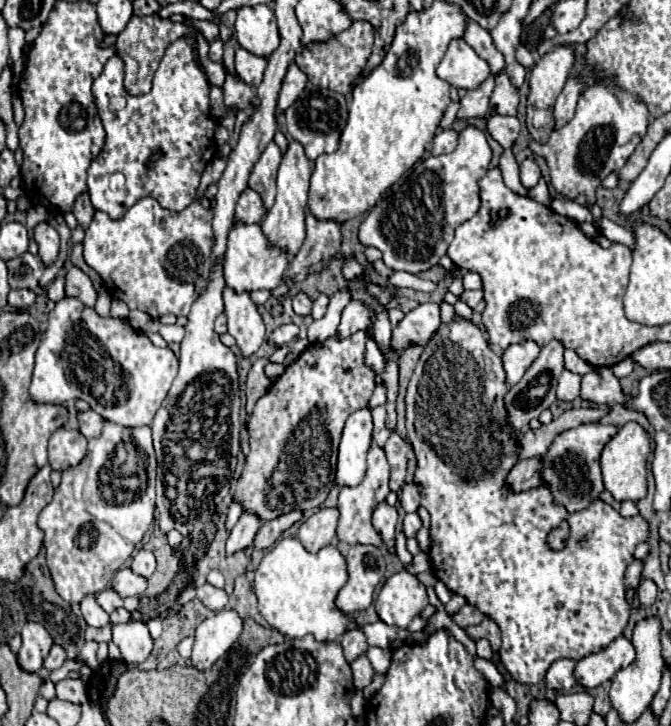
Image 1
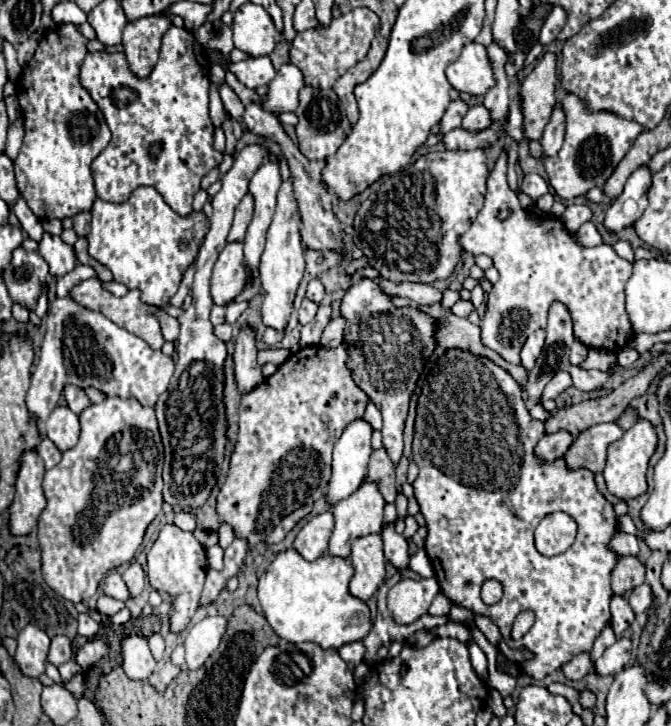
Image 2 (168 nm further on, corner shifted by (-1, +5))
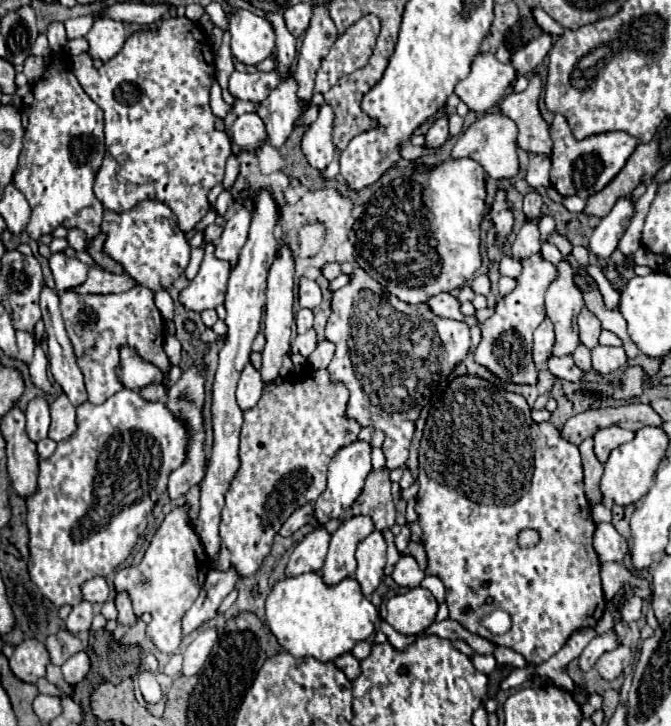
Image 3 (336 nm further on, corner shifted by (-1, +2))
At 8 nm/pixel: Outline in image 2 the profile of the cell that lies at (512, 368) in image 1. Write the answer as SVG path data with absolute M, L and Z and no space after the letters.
M537 330L537 332L533 332L533 334L525 340L525 344L523 344L523 348L521 348L521 366L523 366L525 370L531 370L531 368L533 368L537 356L541 354L543 340L545 340L545 330Z

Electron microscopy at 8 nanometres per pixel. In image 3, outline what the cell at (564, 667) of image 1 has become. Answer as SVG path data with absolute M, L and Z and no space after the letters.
M609 629L609 631L603 633L603 635L595 635L593 641L583 649L583 653L581 653L581 657L579 657L579 667L581 667L583 671L589 671L603 653L613 651L619 643L621 643L621 639L617 637L617 633L615 633L613 629Z

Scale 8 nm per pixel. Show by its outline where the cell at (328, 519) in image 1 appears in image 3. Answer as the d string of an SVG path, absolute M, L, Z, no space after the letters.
M317 527L293 549L289 563L285 567L285 577L295 577L311 571L321 571L327 547L329 547L329 531L325 527Z

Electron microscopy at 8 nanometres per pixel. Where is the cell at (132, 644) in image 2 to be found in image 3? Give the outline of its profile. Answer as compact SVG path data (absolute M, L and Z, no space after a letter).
M143 671L139 675L139 689L143 693L145 703L159 703L161 701L161 687L159 687L159 683L157 683L153 673Z

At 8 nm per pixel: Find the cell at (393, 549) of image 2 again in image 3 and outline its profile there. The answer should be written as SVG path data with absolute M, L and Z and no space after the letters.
M403 555L399 559L399 563L395 565L395 571L393 571L391 577L393 577L393 581L397 585L413 589L413 587L419 587L421 585L421 581L425 579L425 573L419 569L419 565L417 565L417 561L413 557Z

